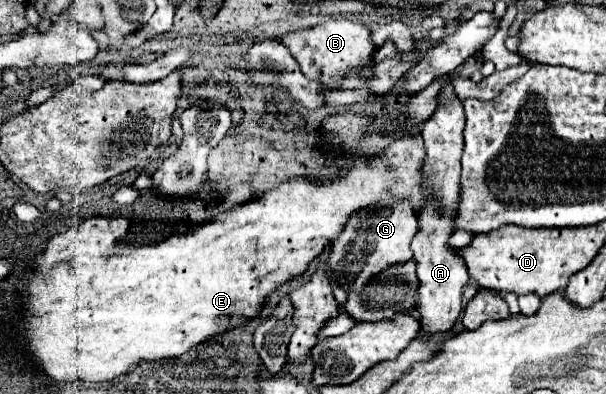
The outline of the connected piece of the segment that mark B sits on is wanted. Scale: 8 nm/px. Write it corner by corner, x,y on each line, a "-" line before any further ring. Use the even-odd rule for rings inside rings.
331,19
331,21
319,23
315,27
291,31
291,33
283,35
279,41
297,59
297,63
301,65
301,71
305,73
305,77
309,77
309,79
325,79
323,83
327,87
337,89
335,81
339,81
351,69
357,69
359,75
371,75
371,71
363,71
369,55
373,53
371,31
367,27
363,27
363,25
353,23
353,21

